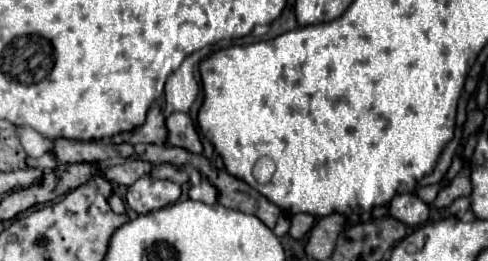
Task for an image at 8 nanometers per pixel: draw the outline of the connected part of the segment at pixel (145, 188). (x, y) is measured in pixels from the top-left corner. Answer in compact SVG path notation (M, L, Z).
M143 176L127 188L125 200L135 212L147 214L151 210L177 202L179 196L181 196L179 184L175 184L171 180L159 180L153 176Z

